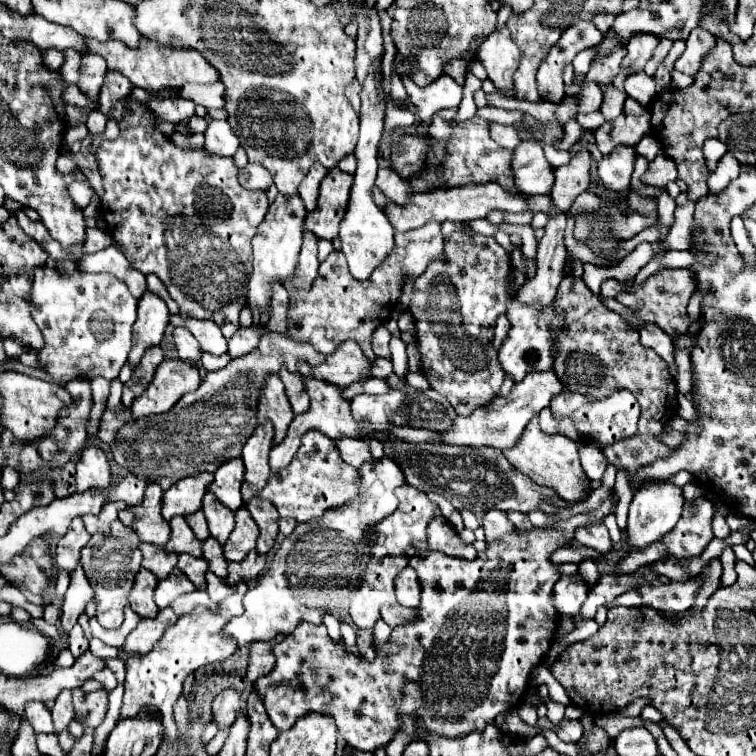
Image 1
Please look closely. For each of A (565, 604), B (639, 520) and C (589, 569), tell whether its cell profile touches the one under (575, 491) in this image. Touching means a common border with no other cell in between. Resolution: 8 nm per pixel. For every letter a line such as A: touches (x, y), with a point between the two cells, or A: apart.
A: apart
B: apart
C: apart

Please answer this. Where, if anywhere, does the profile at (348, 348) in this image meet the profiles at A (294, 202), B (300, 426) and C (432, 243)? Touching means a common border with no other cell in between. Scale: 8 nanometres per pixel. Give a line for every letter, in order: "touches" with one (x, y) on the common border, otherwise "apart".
A: apart
B: touches (324, 381)
C: touches (356, 343)

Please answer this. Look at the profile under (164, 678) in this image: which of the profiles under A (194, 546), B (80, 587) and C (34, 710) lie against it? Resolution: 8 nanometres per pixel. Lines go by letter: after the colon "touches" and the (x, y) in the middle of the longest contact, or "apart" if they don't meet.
A: apart
B: apart
C: apart

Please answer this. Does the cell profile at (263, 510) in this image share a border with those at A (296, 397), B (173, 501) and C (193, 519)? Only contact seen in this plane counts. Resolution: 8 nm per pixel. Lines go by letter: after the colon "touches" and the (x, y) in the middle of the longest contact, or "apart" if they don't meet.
A: apart
B: apart
C: apart

